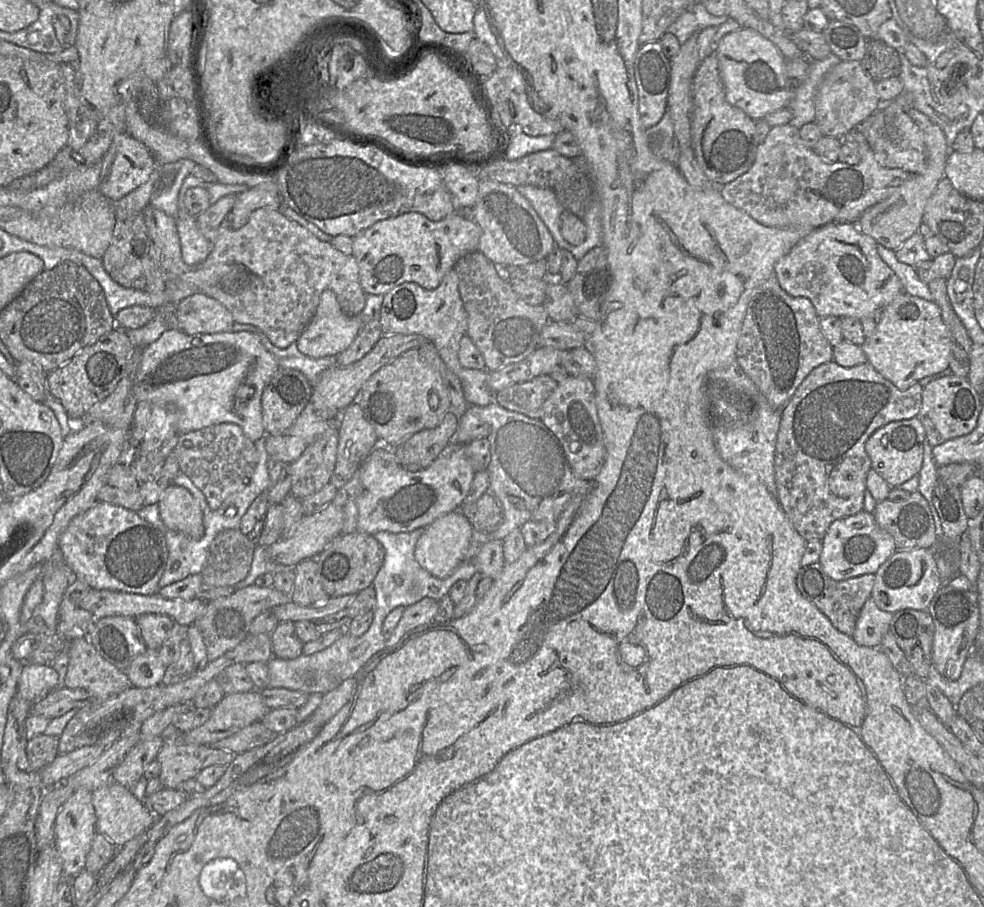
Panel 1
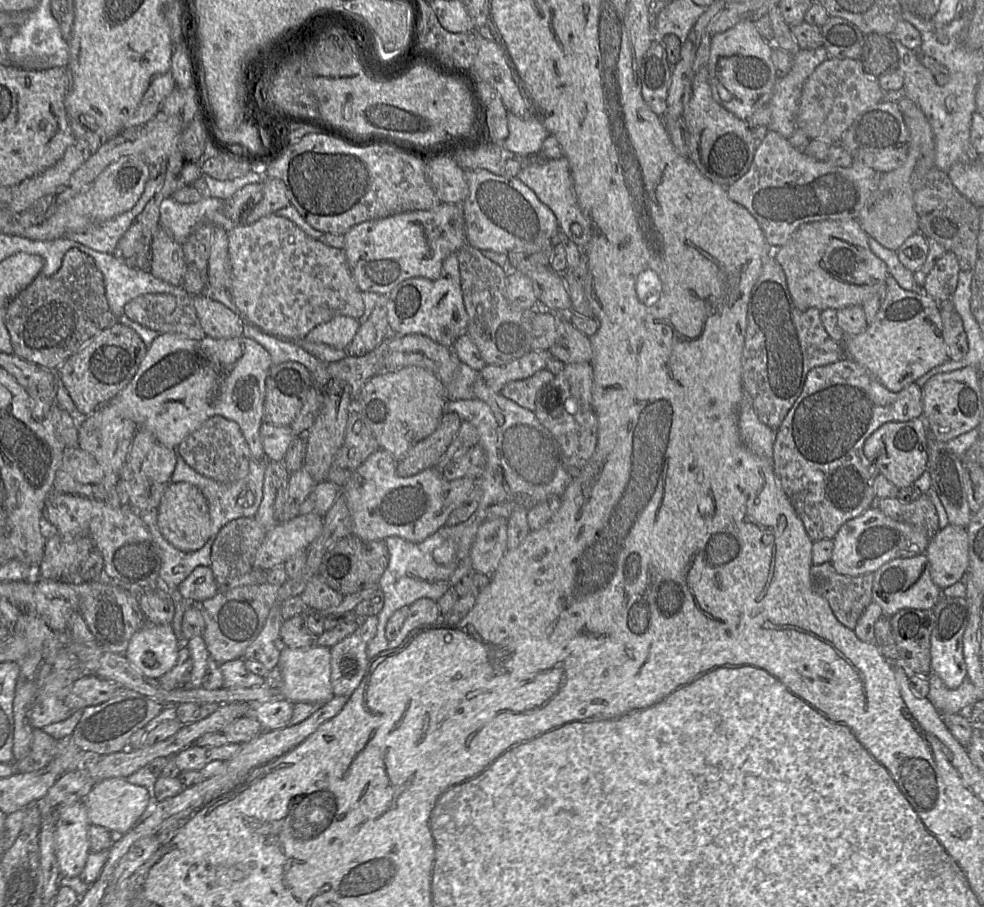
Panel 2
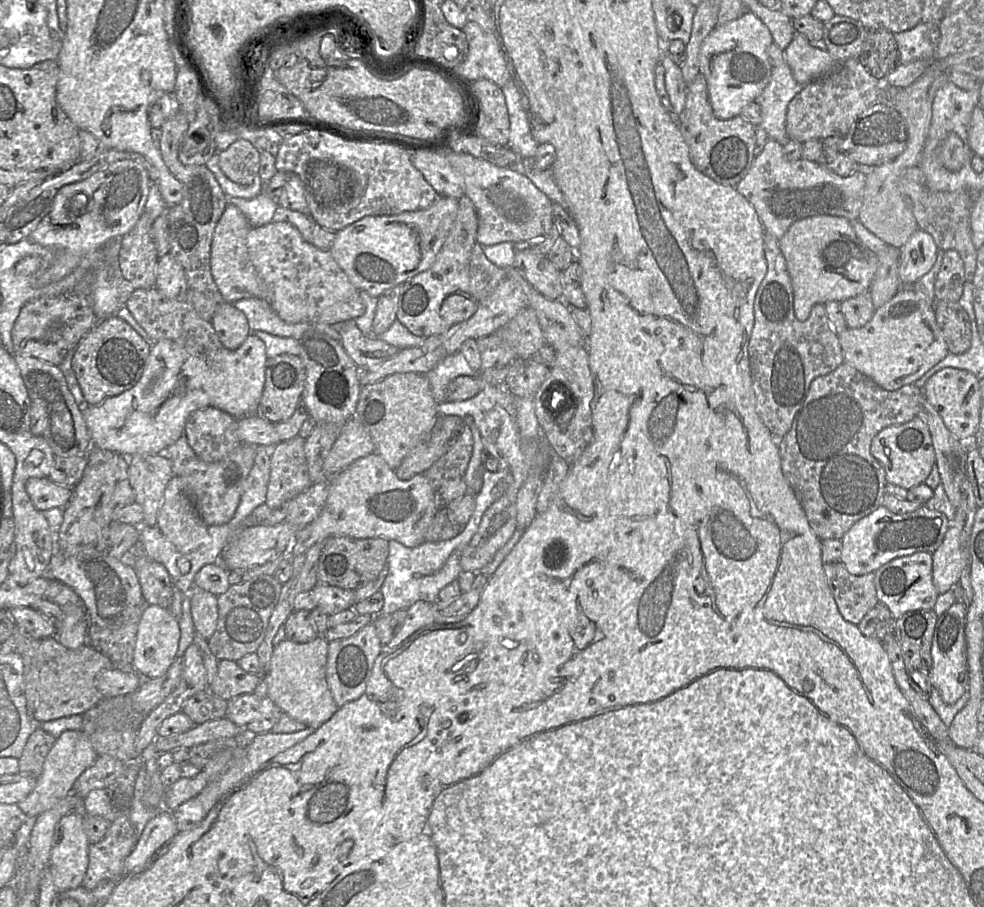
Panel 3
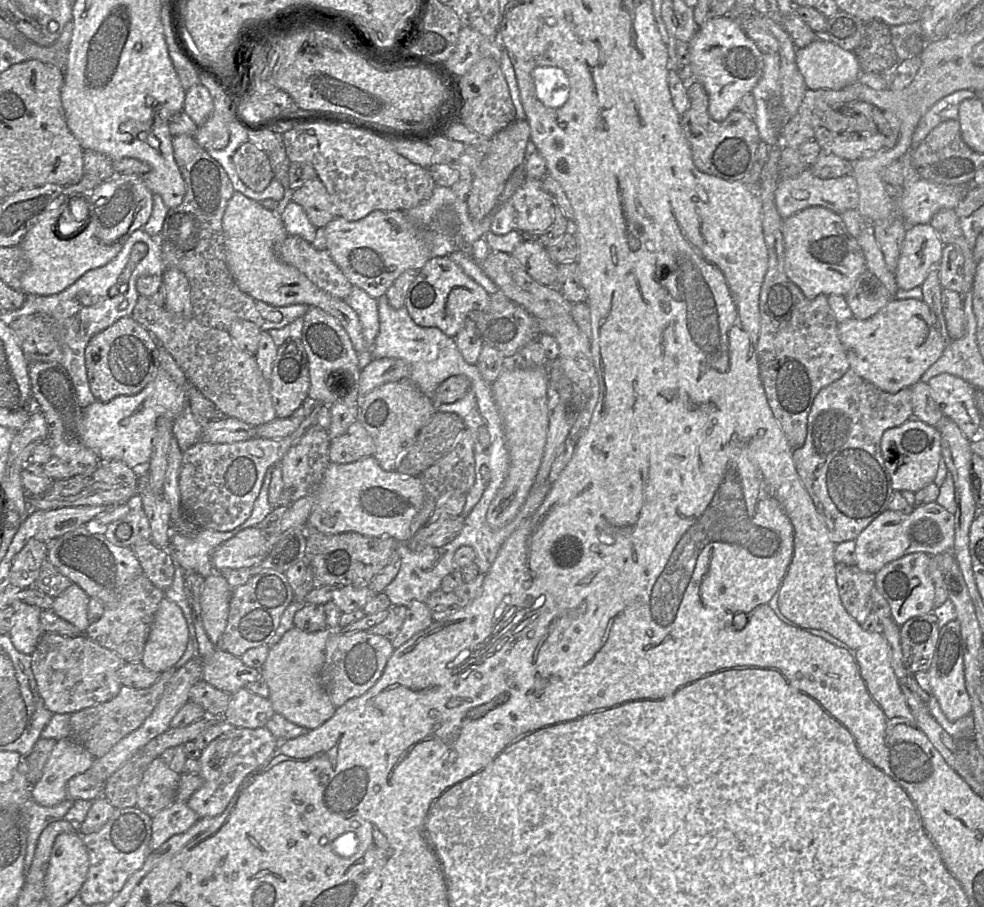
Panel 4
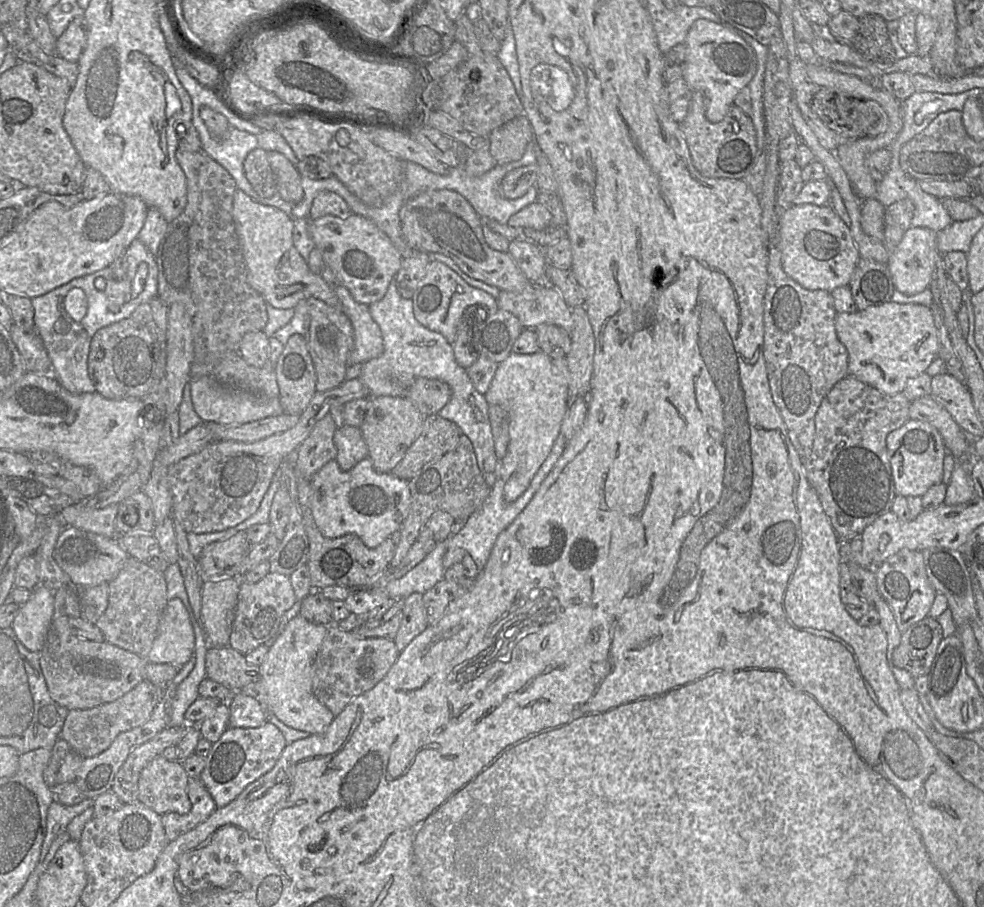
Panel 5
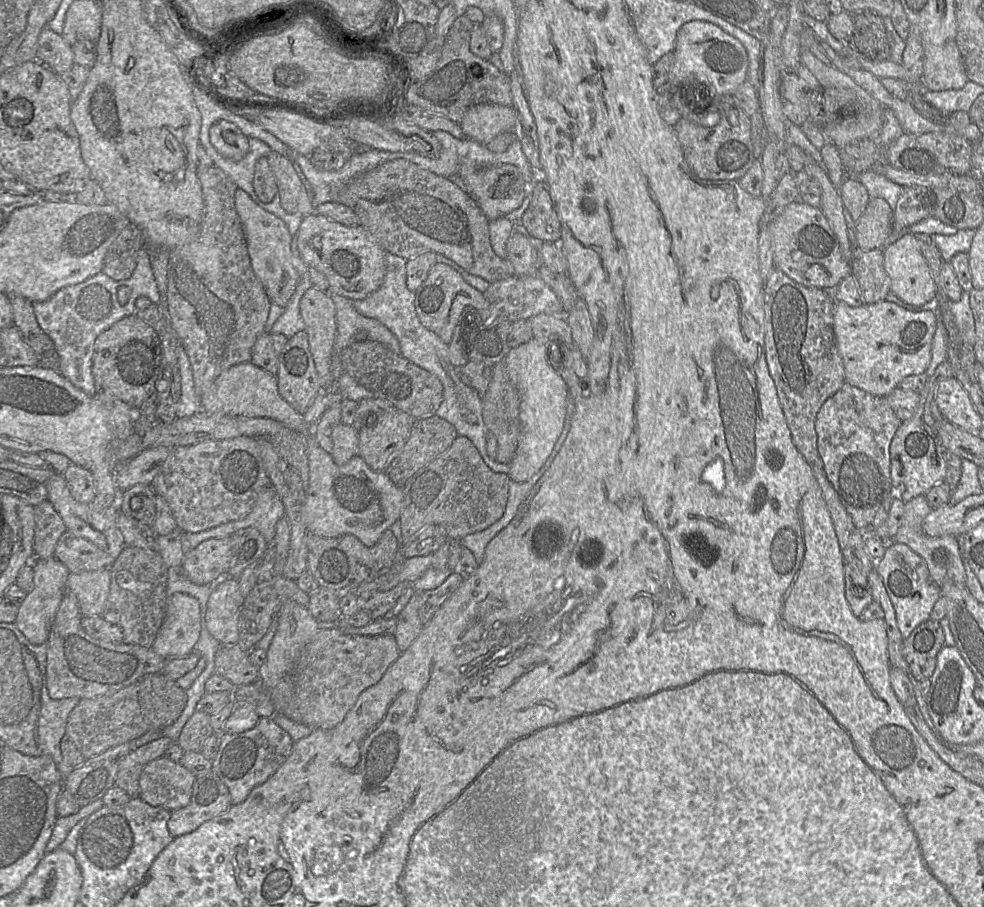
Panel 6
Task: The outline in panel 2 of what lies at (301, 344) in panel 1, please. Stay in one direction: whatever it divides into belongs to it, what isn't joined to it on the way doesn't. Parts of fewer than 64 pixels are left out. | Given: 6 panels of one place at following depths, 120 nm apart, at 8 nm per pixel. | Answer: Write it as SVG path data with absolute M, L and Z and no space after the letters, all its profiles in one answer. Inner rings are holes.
M340 315L328 322L317 325L305 338L311 342L323 343L336 349L346 350L359 325L358 320Z

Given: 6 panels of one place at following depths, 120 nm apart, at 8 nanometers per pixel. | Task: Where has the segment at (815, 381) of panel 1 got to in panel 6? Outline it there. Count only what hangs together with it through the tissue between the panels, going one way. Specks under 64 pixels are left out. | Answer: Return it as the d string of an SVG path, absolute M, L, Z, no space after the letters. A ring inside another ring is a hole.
M847 382L817 413L817 448L826 477L859 530L870 527L884 500L892 495L889 447L901 423L886 397L872 395Z

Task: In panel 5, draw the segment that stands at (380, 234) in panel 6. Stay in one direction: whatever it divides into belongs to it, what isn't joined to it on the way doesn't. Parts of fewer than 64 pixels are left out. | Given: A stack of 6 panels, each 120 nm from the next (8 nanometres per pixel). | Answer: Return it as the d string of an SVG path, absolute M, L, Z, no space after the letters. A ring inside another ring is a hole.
M427 190L409 199L399 212L406 243L415 251L442 253L470 277L500 290L522 293L532 284L508 252L492 249L483 234L483 222L468 200L456 191Z

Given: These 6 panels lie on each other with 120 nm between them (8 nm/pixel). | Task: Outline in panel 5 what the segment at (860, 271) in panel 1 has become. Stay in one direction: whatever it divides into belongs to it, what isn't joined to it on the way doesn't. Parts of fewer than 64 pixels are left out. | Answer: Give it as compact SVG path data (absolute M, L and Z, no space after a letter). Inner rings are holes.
M791 205L782 210L776 238L784 272L803 288L811 291L825 290L830 293L850 283L860 255L850 227L830 205Z

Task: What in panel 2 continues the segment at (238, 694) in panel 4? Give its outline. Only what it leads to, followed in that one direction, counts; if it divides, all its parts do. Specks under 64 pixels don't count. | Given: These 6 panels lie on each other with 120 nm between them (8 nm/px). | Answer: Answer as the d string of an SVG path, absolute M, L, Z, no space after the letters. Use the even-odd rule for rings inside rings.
M276 698L268 702L251 702L247 705L247 715L257 720L263 731L283 729L289 726L293 703L284 699Z

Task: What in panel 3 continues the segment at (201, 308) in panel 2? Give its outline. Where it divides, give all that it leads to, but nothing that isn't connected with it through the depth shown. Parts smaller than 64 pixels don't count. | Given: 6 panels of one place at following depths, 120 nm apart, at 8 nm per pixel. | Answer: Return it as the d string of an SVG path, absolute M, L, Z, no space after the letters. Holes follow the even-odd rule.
M226 301L216 310L210 323L223 346L230 350L238 349L252 332L245 314Z

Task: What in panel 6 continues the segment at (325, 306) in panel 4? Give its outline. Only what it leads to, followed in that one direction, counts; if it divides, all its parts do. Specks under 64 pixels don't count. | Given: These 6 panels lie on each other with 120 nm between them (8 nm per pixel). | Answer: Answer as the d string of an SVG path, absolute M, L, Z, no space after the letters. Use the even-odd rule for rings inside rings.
M242 189L235 191L235 209L240 218L252 269L263 284L271 303L283 308L294 294L300 275L292 264L292 236L282 219L266 211Z

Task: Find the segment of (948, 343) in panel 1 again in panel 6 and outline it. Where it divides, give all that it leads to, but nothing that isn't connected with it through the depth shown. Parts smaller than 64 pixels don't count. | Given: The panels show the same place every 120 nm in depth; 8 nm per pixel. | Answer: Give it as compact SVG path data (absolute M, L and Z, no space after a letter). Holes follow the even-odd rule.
M886 300L873 304L851 307L834 301L833 330L838 352L842 358L845 382L865 392L886 397L907 376L925 373L931 361L932 340L938 323L938 313L909 311Z

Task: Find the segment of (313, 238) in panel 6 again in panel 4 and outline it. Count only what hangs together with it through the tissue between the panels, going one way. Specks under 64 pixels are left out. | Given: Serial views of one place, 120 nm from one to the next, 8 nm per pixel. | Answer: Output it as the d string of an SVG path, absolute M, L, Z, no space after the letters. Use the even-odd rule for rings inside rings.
M376 210L357 221L347 221L336 217L325 227L326 249L335 264L341 269L353 286L363 289L369 296L378 300L385 295L393 282L405 271L420 271L431 258L429 245L424 237L424 228L418 228L405 214L406 211Z

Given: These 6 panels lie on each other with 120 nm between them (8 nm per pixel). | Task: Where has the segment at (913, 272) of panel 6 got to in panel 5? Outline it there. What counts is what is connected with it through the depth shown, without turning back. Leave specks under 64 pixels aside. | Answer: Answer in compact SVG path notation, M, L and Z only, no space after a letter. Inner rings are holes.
M910 227L897 247L889 253L887 268L893 286L905 295L918 294L929 287L932 269L939 251L935 231L924 227Z

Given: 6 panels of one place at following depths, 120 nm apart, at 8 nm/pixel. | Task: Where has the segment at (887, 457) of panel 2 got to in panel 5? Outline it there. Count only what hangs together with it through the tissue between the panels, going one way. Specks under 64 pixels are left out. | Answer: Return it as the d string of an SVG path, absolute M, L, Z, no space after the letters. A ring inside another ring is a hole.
M909 419L887 435L886 448L898 496L922 497L930 487L942 483L947 450L937 429L929 423Z

